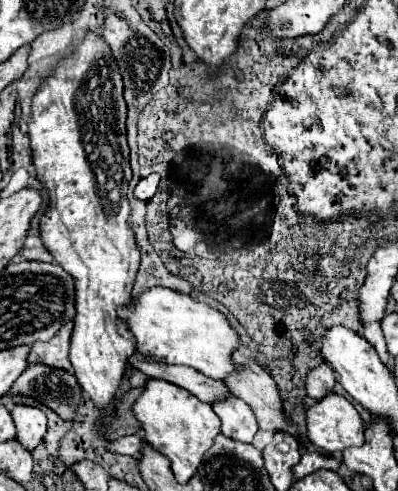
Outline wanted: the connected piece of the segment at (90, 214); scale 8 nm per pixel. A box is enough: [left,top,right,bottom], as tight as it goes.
[28,34,140,410]

